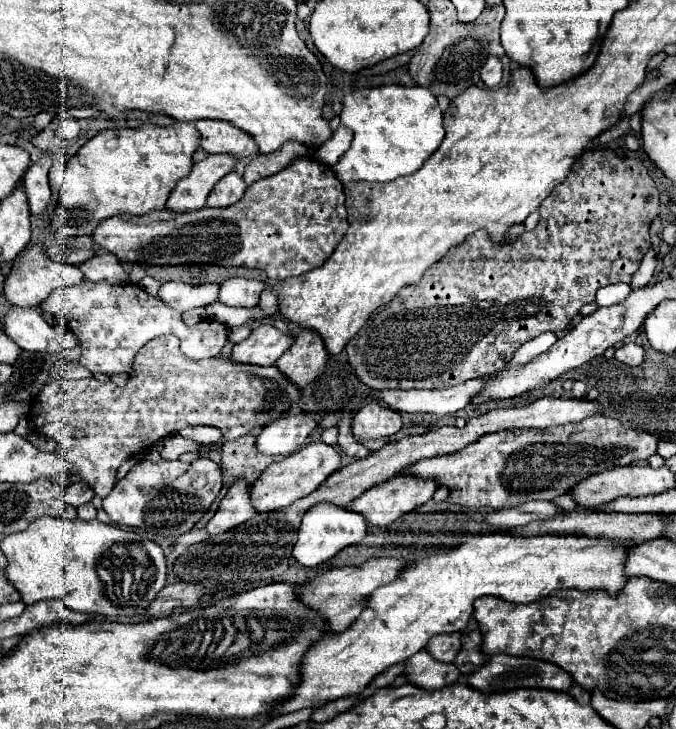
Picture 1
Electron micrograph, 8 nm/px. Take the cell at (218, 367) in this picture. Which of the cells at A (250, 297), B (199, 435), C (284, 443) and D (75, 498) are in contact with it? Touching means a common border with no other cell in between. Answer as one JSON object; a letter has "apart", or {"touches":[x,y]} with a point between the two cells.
{"A":"apart","B":{"touches":[204,424]},"C":{"touches":[268,423]},"D":{"touches":[86,484]}}

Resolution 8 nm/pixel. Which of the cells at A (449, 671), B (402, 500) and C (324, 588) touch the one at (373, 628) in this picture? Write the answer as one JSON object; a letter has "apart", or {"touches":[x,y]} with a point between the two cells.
{"A":{"touches":[415,654]},"B":"apart","C":{"touches":[369,597]}}

